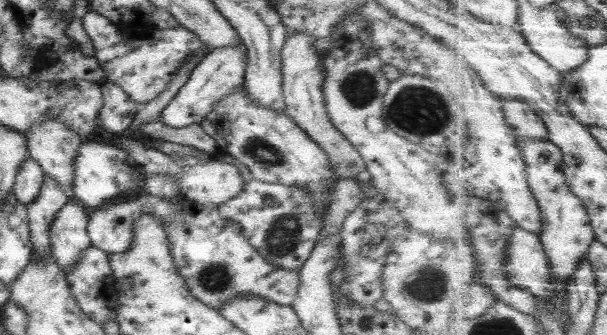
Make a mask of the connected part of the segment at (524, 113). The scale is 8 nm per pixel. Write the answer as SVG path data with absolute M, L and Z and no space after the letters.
M512 98L512 100L504 100L504 111L507 123L515 129L515 134L518 134L520 138L532 138L534 140L550 138L547 123L536 110L536 106Z

